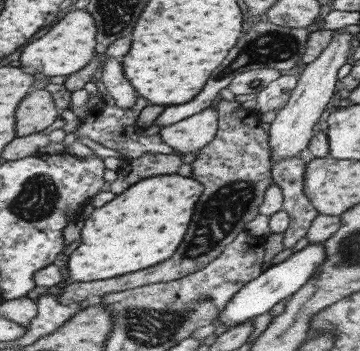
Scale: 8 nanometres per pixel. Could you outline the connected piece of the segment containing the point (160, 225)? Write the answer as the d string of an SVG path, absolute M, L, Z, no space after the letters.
M154 176L138 182L114 202L98 208L84 226L82 246L69 264L75 281L106 280L170 260L184 242L206 186L186 176Z

